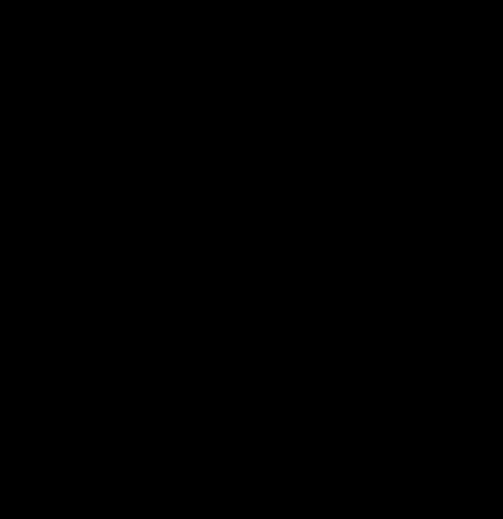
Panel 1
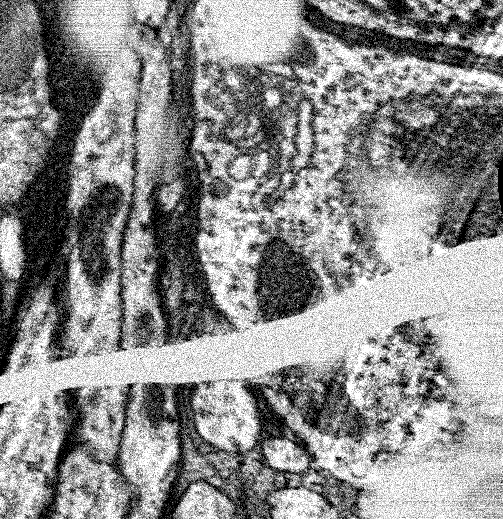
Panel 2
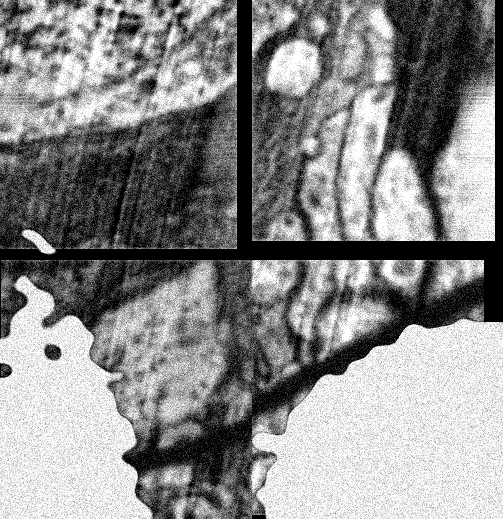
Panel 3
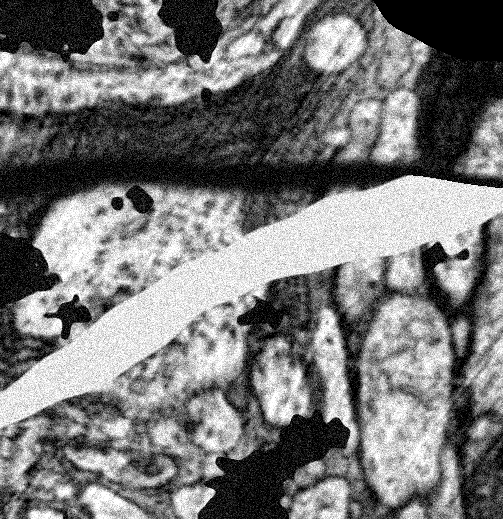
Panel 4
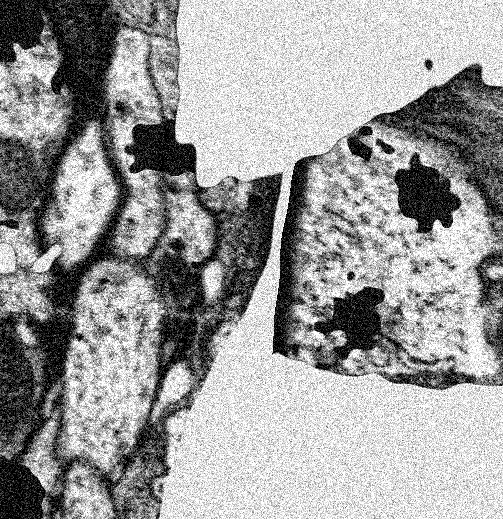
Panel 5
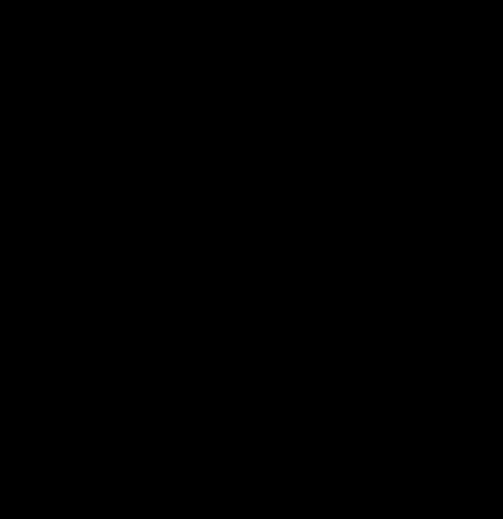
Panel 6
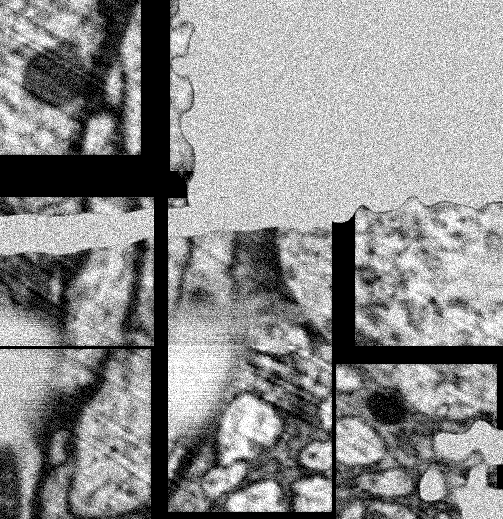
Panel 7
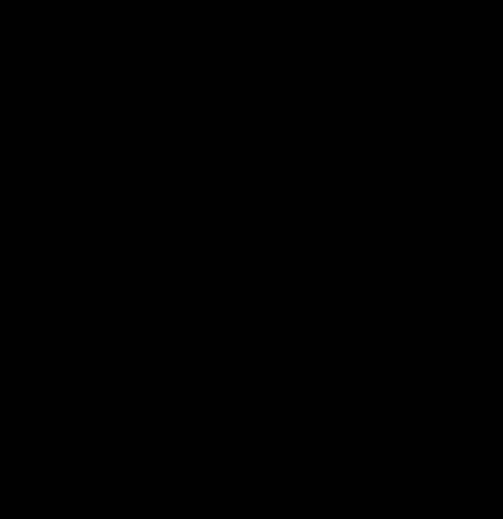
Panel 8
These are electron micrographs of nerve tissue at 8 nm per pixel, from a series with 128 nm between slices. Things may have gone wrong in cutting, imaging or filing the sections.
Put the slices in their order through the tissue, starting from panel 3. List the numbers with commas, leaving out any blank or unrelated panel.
3, 4, 5, 7, 2

